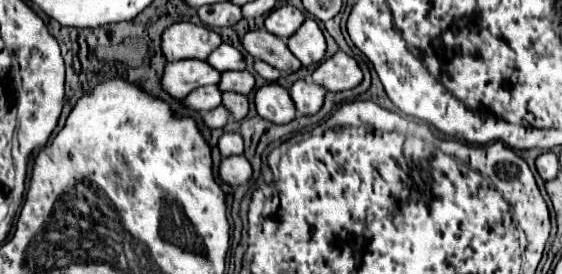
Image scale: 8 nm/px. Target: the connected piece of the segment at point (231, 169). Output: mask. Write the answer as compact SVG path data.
M232 155L220 161L218 175L224 183L236 187L236 185L248 183L248 179L252 177L252 167L244 155Z

